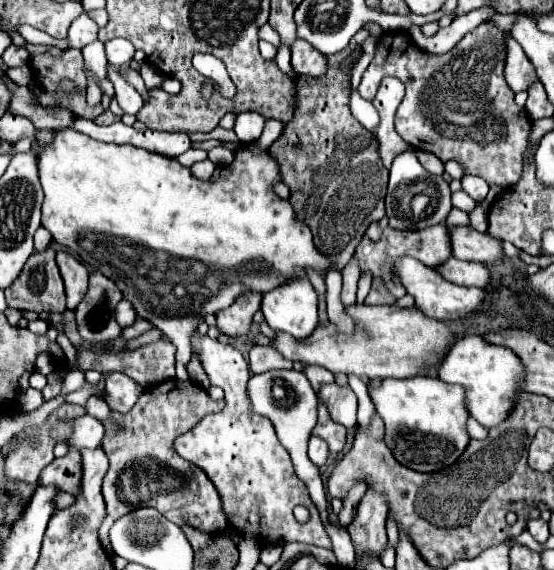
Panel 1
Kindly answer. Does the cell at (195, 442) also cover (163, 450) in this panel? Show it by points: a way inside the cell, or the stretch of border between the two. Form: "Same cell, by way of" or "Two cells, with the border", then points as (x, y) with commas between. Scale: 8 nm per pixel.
Two cells, with the border (206, 417), (200, 423), (197, 423), (191, 431), (187, 431), (184, 435), (179, 435), (174, 442), (175, 451), (183, 459), (202, 469)

